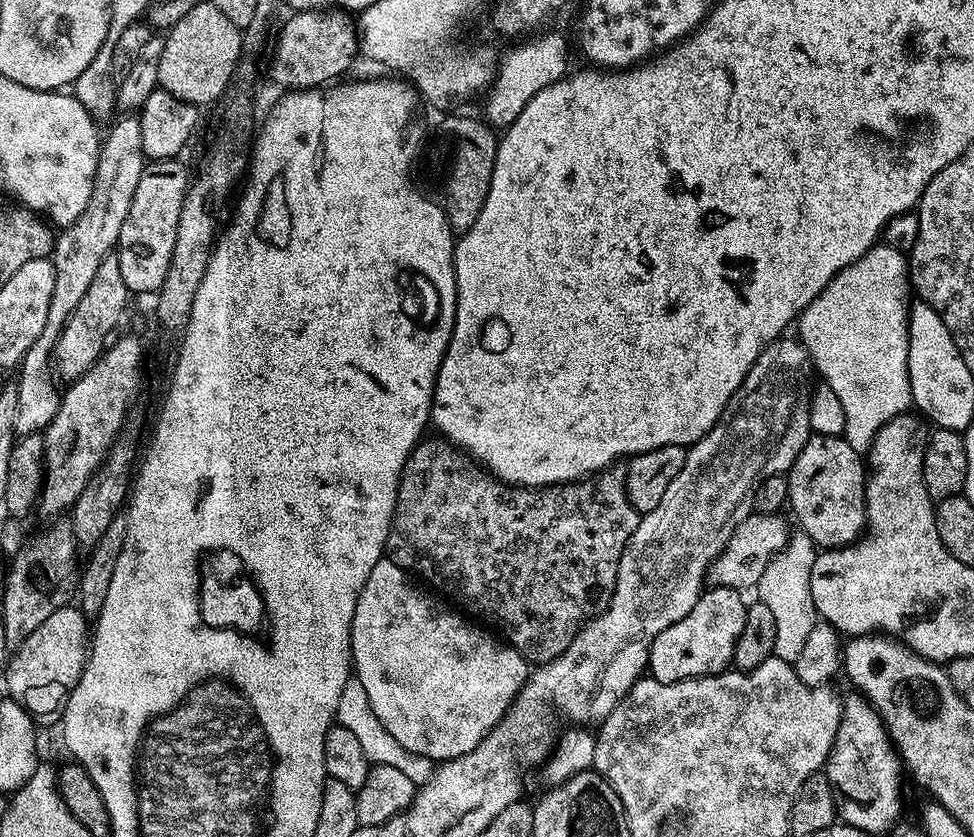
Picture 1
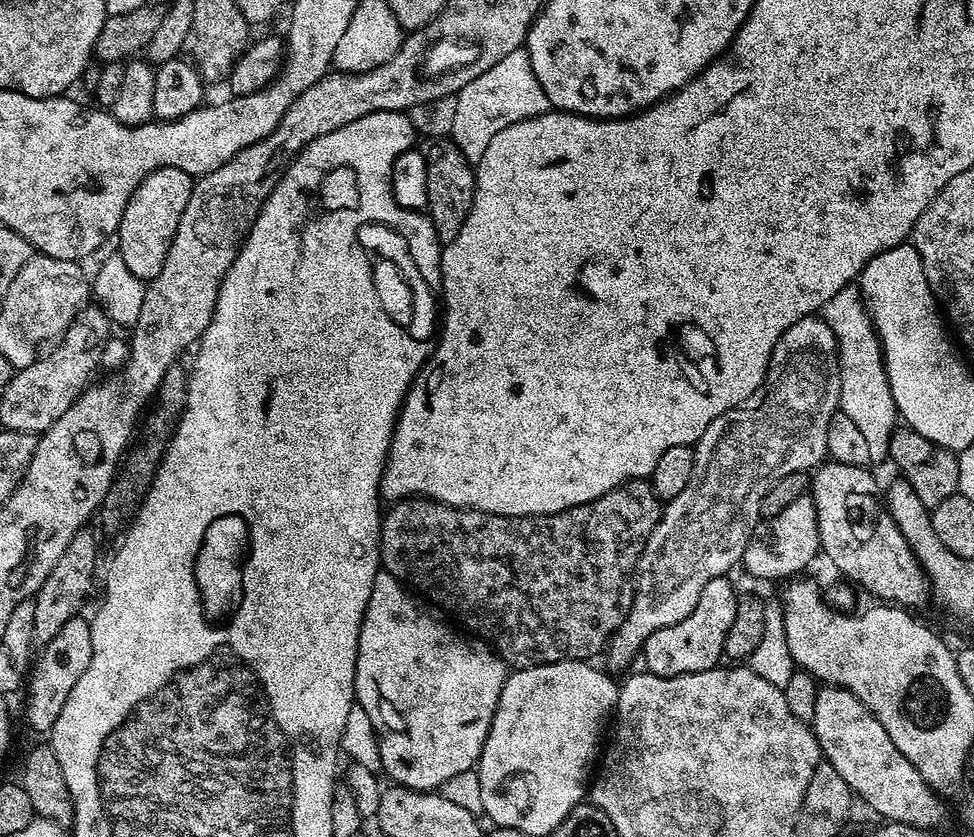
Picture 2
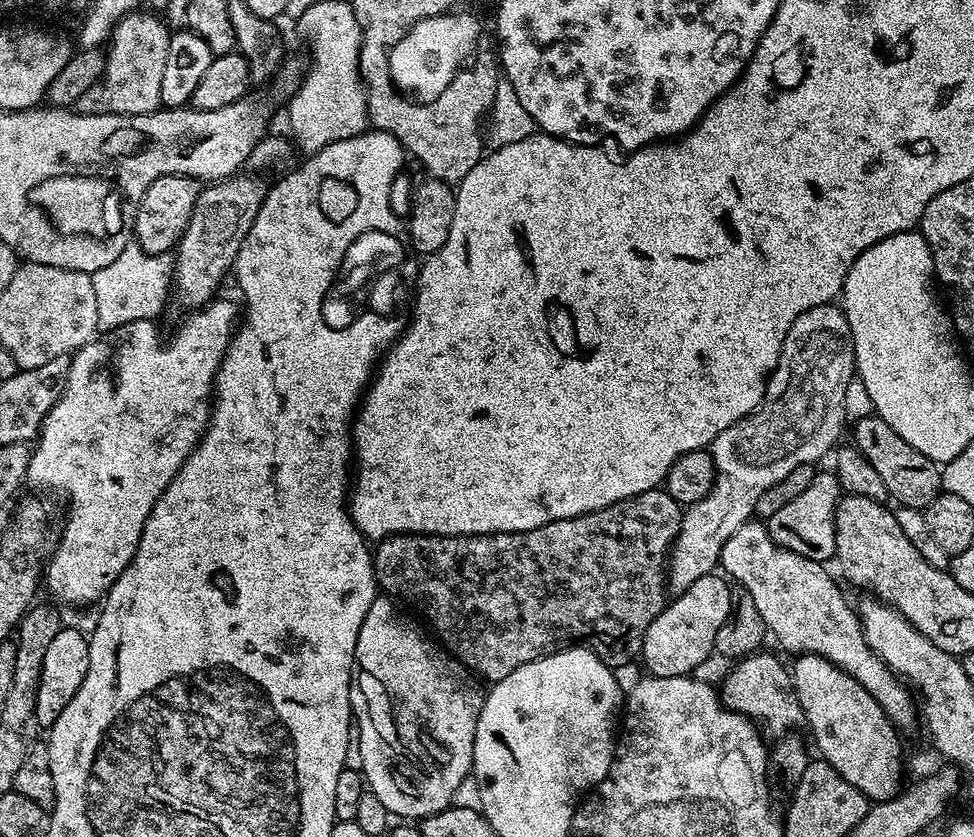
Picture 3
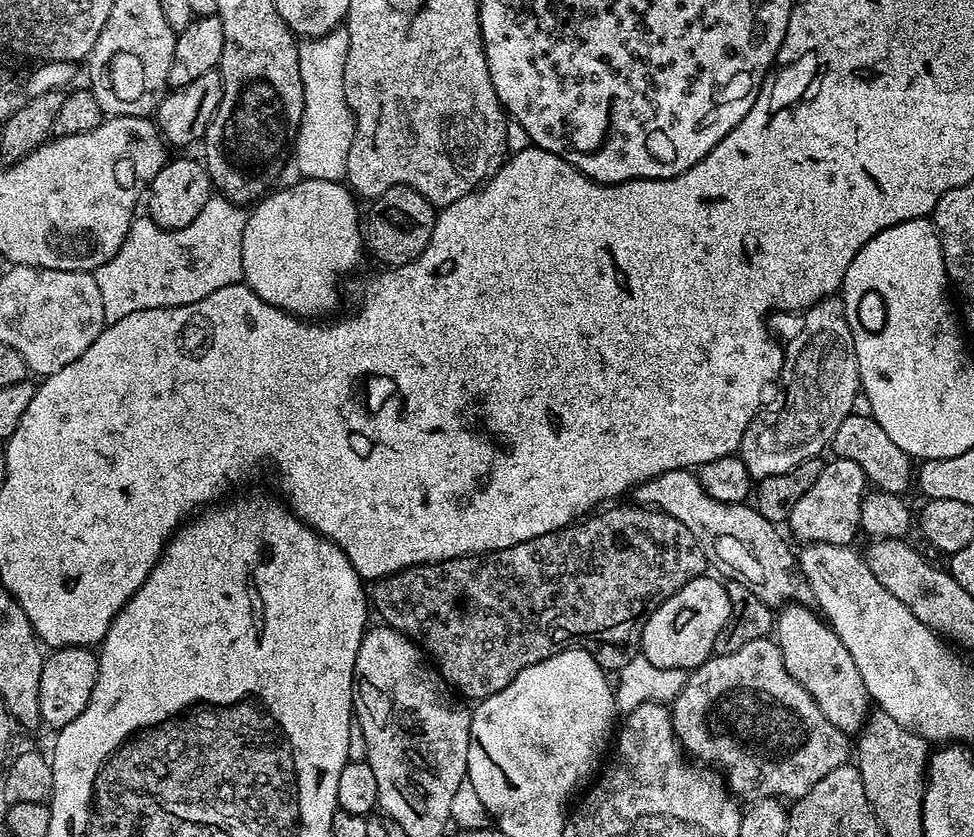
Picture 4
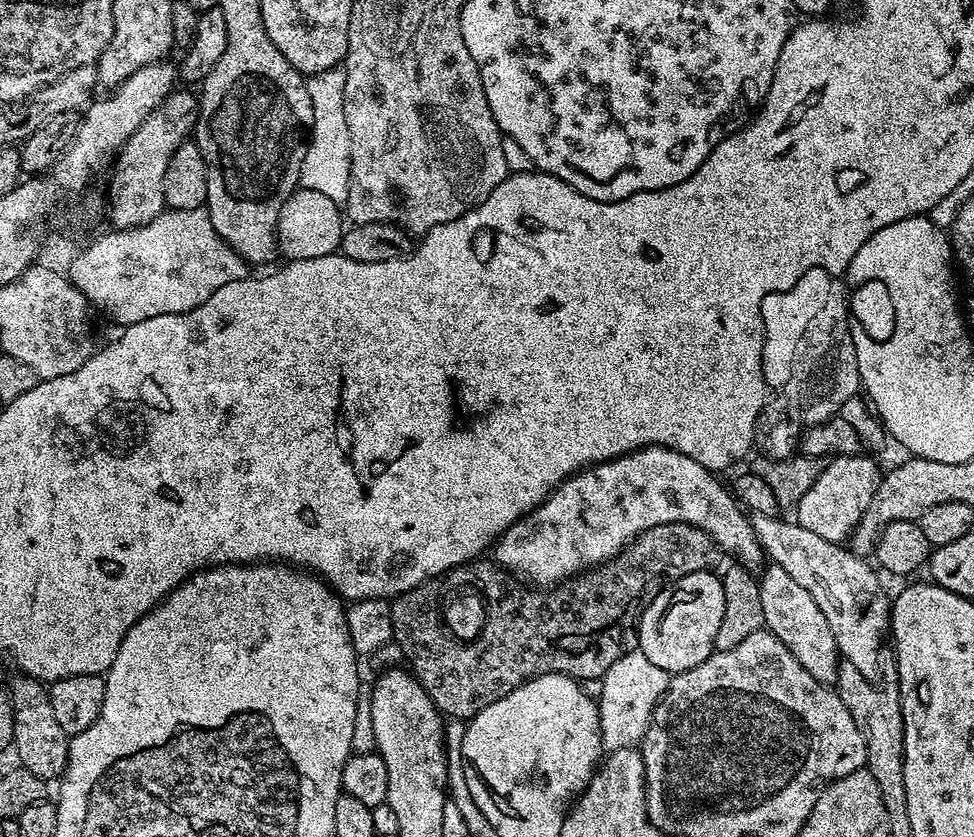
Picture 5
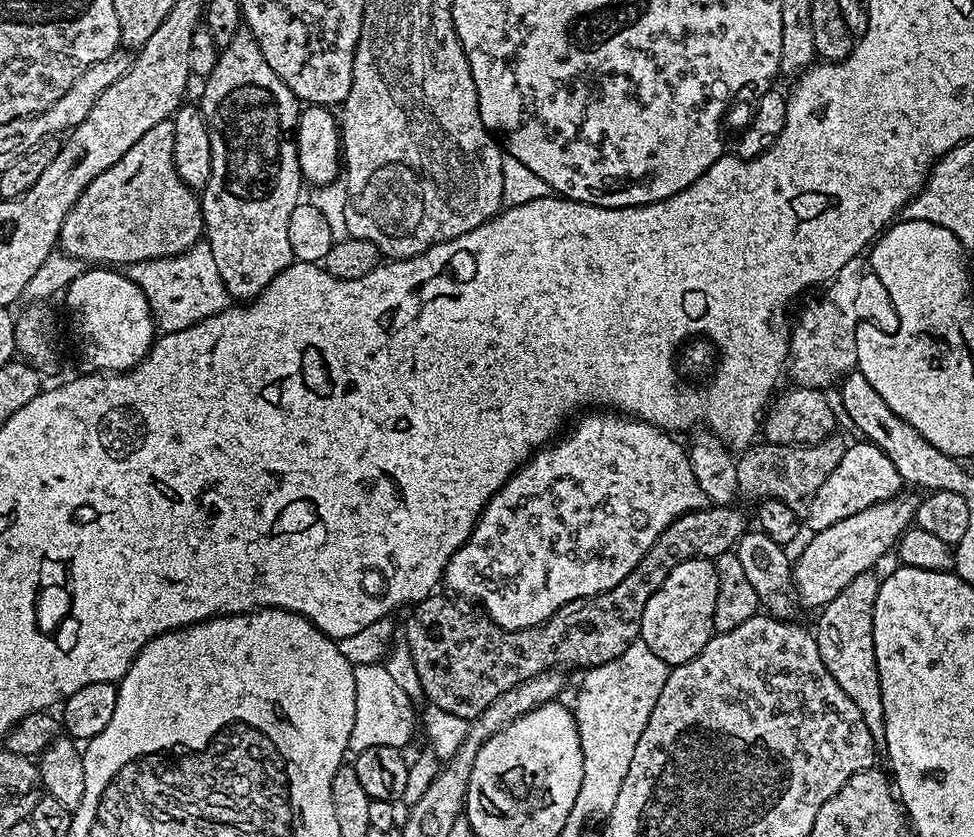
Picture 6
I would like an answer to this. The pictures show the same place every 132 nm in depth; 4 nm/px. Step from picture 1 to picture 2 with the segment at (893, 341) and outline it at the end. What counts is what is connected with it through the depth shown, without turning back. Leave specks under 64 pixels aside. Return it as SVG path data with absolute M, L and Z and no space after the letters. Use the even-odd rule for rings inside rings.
M849 286L838 290L822 309L822 319L830 330L834 330L836 353L840 359L840 407L858 426L870 450L873 462L888 460L890 437L898 427L898 413L894 394L890 394L890 382L884 365L884 352L880 349L880 338L872 324L859 287Z

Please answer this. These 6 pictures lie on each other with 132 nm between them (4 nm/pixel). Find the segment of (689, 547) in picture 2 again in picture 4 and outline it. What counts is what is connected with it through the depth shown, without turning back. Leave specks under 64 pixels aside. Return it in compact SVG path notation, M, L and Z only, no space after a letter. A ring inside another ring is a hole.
M828 296L807 309L802 319L796 337L782 352L780 397L757 412L740 443L740 461L757 481L770 474L786 474L798 462L817 459L820 451L831 445L838 426L852 415L854 398L861 391L852 337L854 324L846 314L843 299Z

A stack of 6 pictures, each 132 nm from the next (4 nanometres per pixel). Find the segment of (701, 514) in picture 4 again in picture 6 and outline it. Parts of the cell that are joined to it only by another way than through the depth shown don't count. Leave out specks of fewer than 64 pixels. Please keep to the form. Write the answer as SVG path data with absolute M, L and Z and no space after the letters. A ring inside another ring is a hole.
M592 410L581 416L584 417L571 425L573 428L569 436L561 435L555 442L533 452L532 457L525 464L521 464L520 469L492 495L488 505L480 511L467 542L452 555L444 568L443 587L448 587L449 593L457 592L458 595L481 604L484 607L483 615L505 632L517 632L523 628L532 628L535 624L545 624L563 604L573 604L575 600L597 596L618 586L618 582L622 582L626 574L630 574L630 570L634 570L634 566L642 562L642 558L648 553L650 546L654 546L662 530L666 530L679 516L709 507L706 494L702 494L702 486L698 486L694 478L685 445L680 445L675 435L658 429L645 420L617 418L608 410Z

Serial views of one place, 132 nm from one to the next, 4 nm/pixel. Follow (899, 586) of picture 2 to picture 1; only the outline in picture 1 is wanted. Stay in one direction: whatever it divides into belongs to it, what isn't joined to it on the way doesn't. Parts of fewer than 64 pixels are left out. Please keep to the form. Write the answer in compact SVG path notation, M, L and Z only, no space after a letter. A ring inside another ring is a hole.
M809 436L786 475L787 507L796 515L799 531L805 532L817 549L845 548L863 537L868 523L864 509L866 460L843 436Z

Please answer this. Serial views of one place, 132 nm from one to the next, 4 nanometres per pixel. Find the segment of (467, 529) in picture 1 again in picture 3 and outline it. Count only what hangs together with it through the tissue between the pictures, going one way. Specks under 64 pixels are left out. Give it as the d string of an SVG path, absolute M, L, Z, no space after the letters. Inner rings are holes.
M663 487L651 488L622 502L614 502L602 510L594 510L590 514L582 514L565 520L555 520L546 526L538 526L534 530L525 532L495 532L485 536L421 536L419 534L388 536L375 545L372 569L376 575L379 591L397 601L405 600L406 603L413 604L432 623L439 643L465 668L475 673L481 681L501 680L506 678L506 674L514 674L518 666L526 666L526 662L534 662L538 658L573 646L589 648L603 664L607 664L613 670L620 670L623 664L628 664L635 656L637 659L641 655L646 630L650 630L650 622L658 618L658 614L665 606L666 557L669 555L672 543L676 541L681 515L682 506L674 498L670 498L670 494L664 491Z

